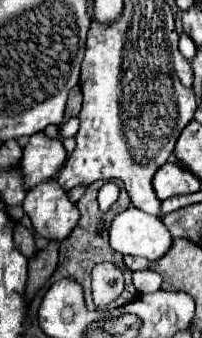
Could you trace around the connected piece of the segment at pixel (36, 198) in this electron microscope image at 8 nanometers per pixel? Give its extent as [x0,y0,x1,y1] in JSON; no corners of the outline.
[22,178,80,240]

